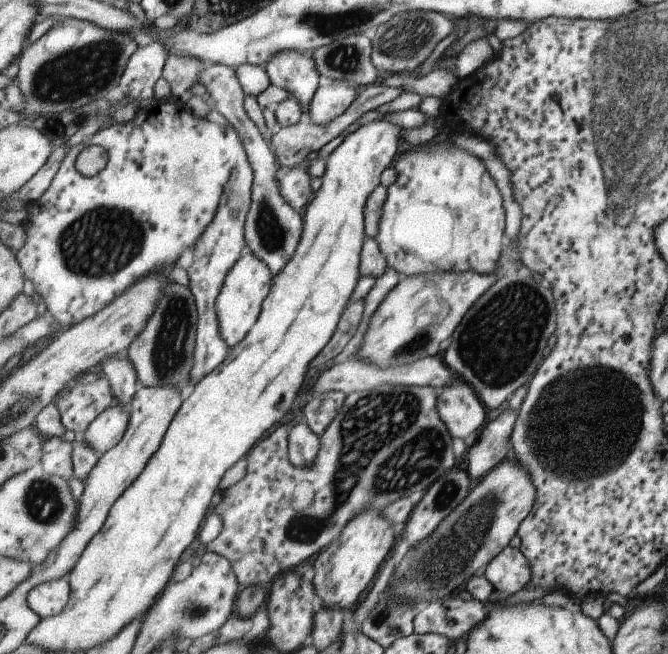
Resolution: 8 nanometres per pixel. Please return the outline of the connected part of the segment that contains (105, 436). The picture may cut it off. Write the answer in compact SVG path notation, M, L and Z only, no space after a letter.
M115 403L105 409L81 438L101 456L113 450L124 439L130 423L131 411Z

